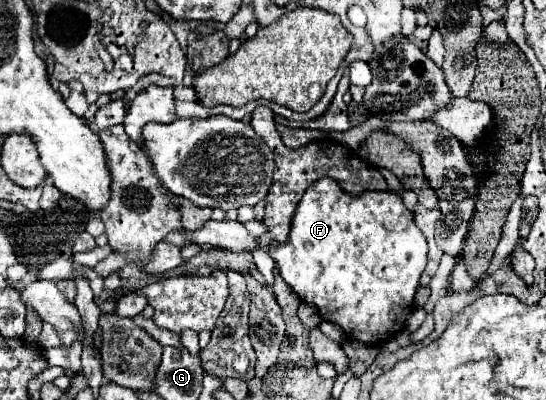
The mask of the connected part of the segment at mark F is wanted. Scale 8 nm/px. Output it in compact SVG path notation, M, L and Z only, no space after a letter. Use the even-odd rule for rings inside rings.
M322 178L318 182L314 182L302 196L302 200L298 202L298 208L292 216L292 228L290 228L290 234L288 234L288 240L286 244L270 244L268 246L268 254L270 258L274 260L280 276L284 278L284 282L300 296L302 302L314 306L320 316L326 320L326 322L334 322L338 326L342 326L346 338L350 340L358 340L362 344L368 344L368 346L378 346L382 342L386 342L388 338L392 338L394 334L402 332L404 330L404 322L406 322L406 316L412 312L412 304L414 304L414 292L416 292L416 286L420 284L420 274L424 272L426 268L426 238L422 234L422 230L416 226L414 222L414 214L404 206L402 198L394 192L364 192L360 196L352 196L348 192L344 192L336 180L332 178Z

